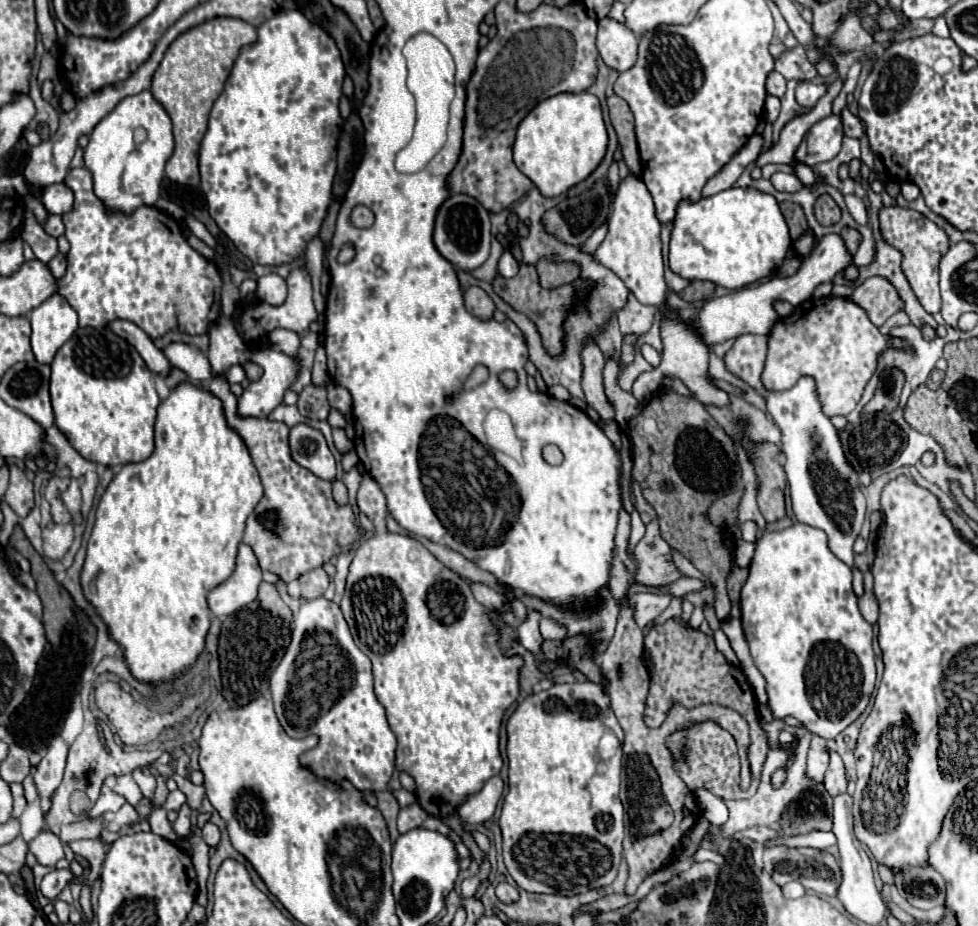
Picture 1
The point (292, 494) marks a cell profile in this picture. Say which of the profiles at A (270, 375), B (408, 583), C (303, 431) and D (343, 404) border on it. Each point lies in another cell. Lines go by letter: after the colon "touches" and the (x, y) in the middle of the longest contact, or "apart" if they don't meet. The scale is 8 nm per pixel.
A: touches (246, 417)
B: touches (358, 542)
C: touches (300, 465)
D: apart

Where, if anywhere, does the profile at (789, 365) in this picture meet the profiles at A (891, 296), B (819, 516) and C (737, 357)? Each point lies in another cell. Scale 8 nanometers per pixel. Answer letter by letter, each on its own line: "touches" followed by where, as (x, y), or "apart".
A: touches (864, 310)
B: touches (815, 391)
C: touches (764, 365)

